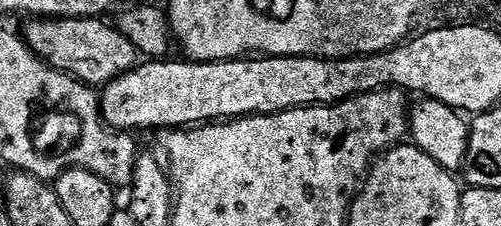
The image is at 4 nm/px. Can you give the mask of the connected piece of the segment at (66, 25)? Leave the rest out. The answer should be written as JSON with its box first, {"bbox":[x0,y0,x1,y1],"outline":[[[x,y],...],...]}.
{"bbox":[20,16,140,88],"outline":[[[34,16],[23,30],[20,30],[30,51],[41,62],[45,62],[54,70],[60,70],[64,74],[71,74],[79,82],[95,88],[108,85],[112,80],[124,76],[128,71],[139,65],[140,55],[138,50],[124,36],[124,32],[118,30],[117,25],[110,26],[101,17],[92,18],[43,18]]]}

